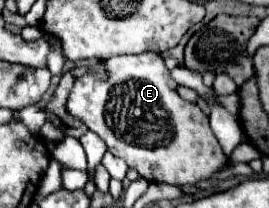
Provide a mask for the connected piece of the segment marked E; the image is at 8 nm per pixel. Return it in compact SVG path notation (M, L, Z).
M157 52L119 54L103 60L107 78L101 80L95 74L83 74L75 80L75 86L67 100L67 112L87 124L109 148L111 154L123 158L129 168L137 170L143 178L165 184L199 184L223 170L229 158L223 154L217 138L209 128L209 116L195 104L177 94L177 82L169 76L163 58Z

